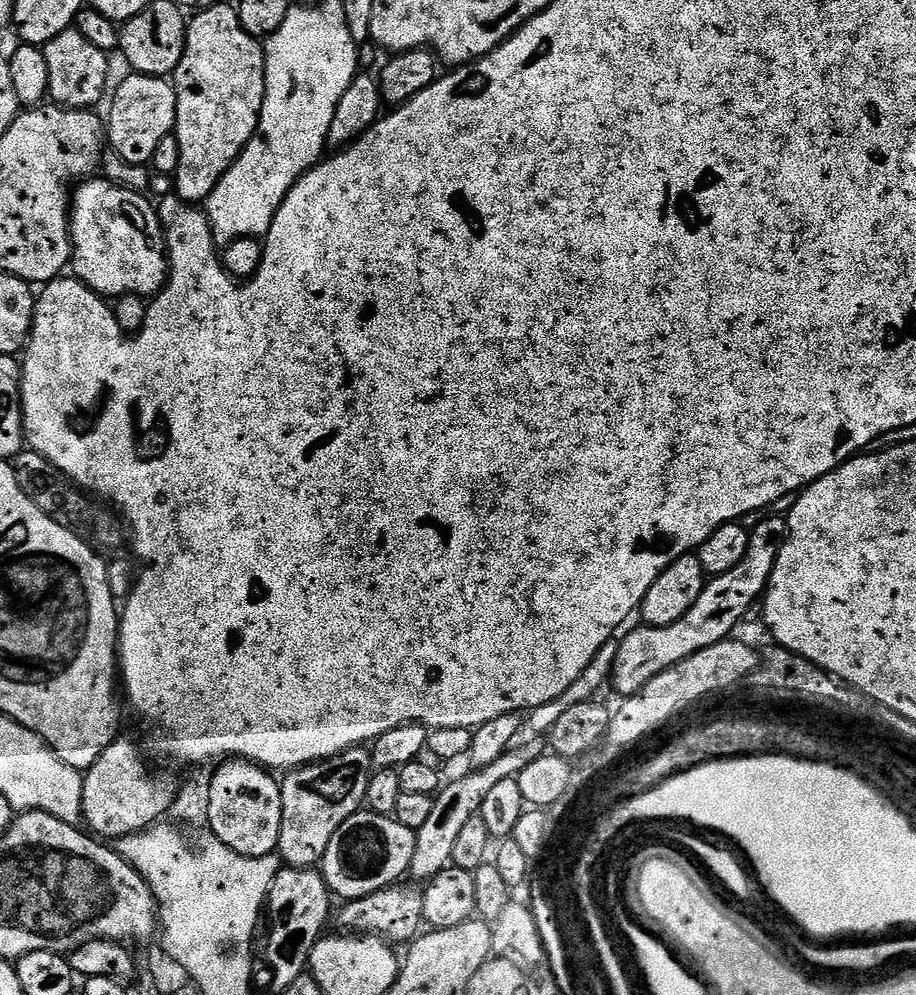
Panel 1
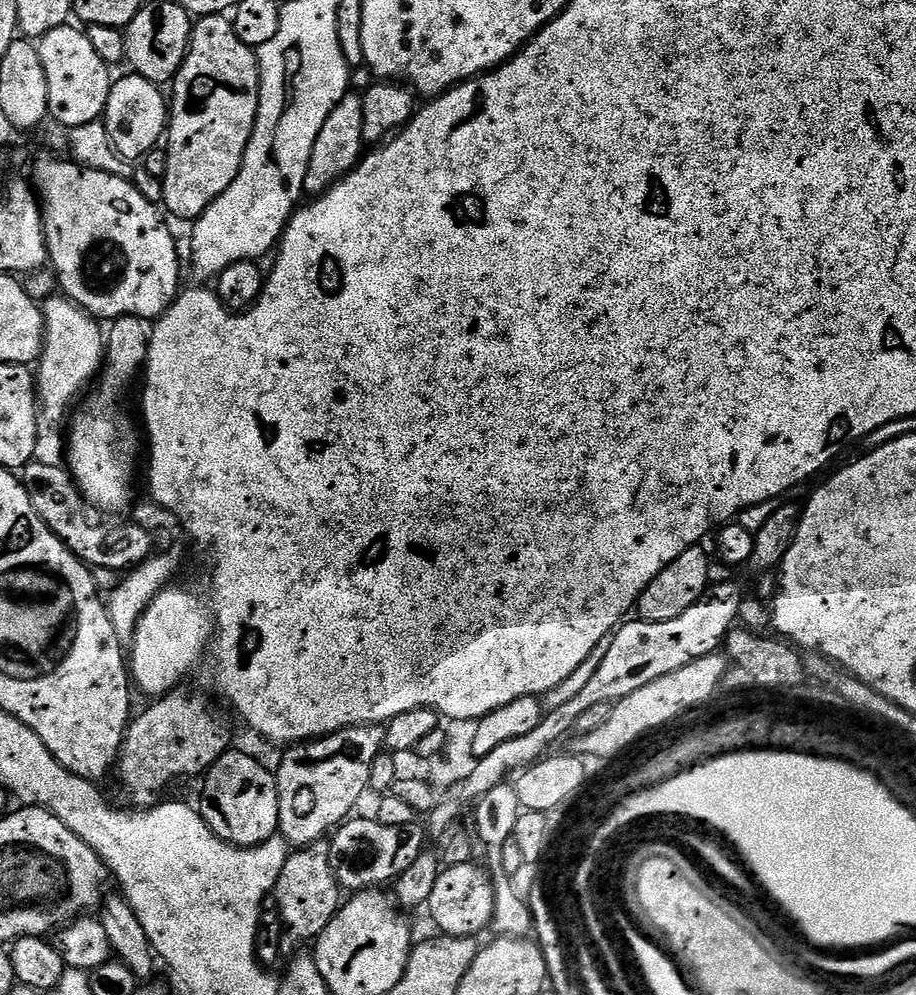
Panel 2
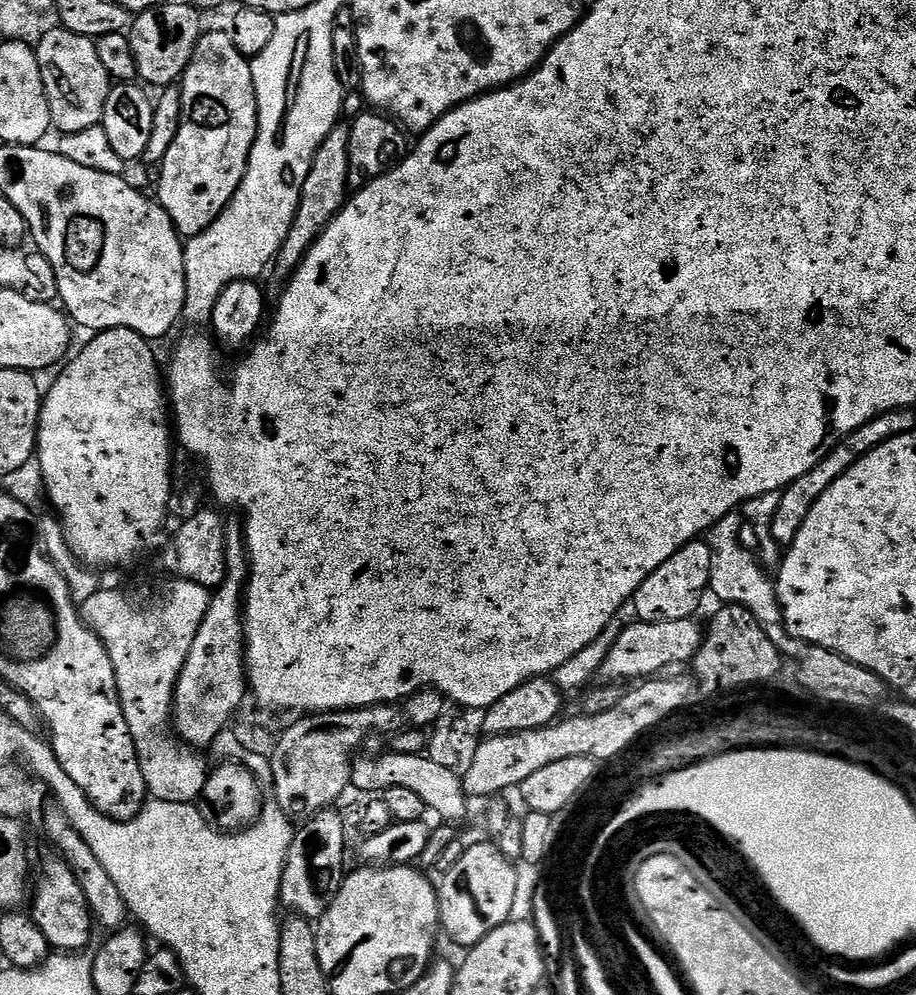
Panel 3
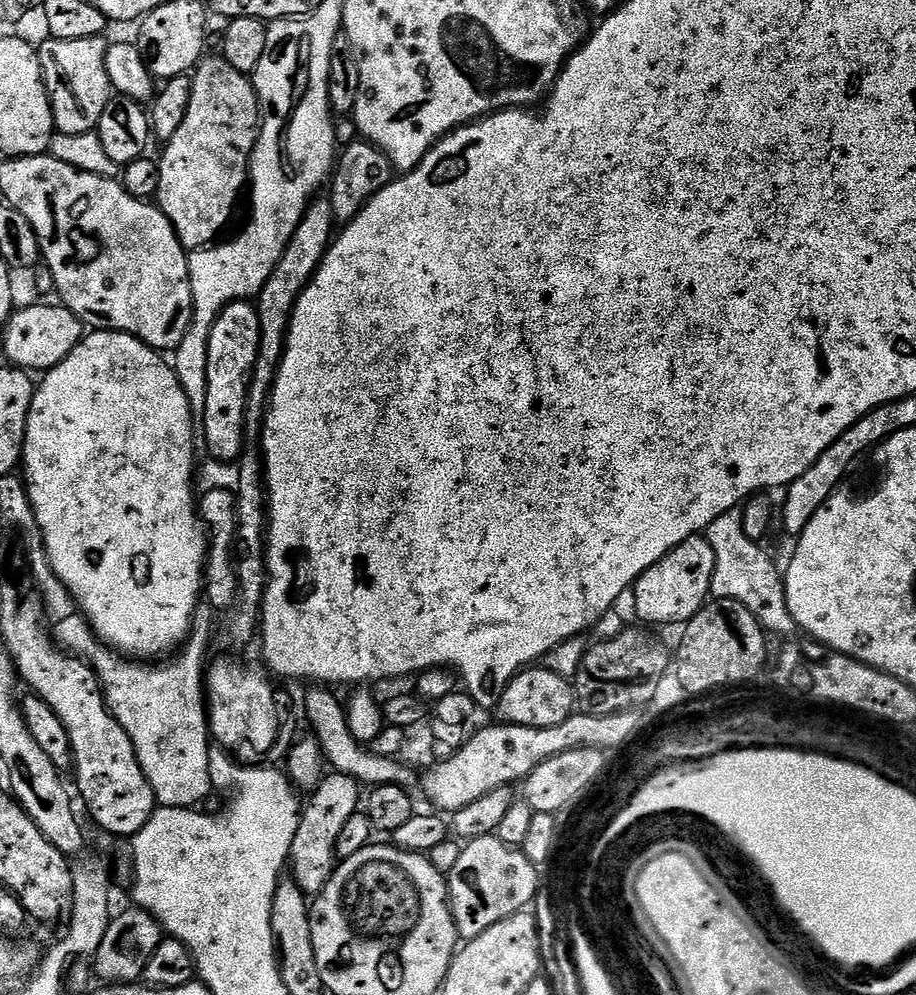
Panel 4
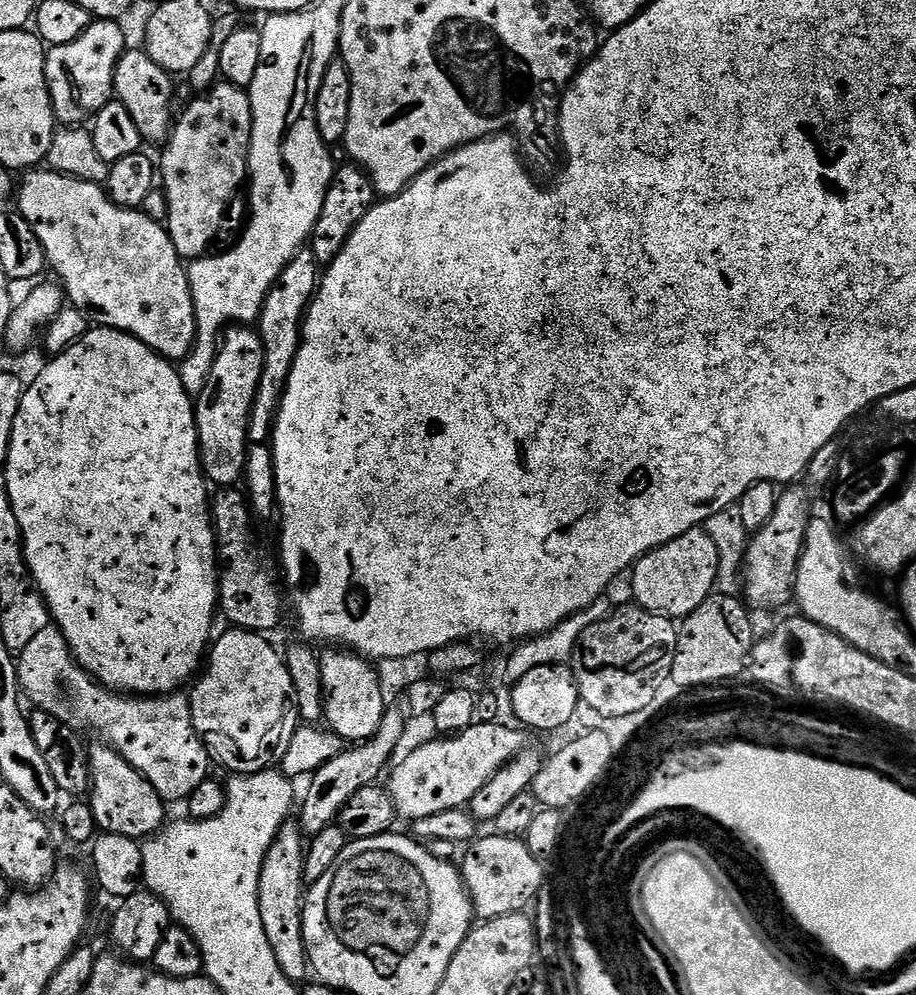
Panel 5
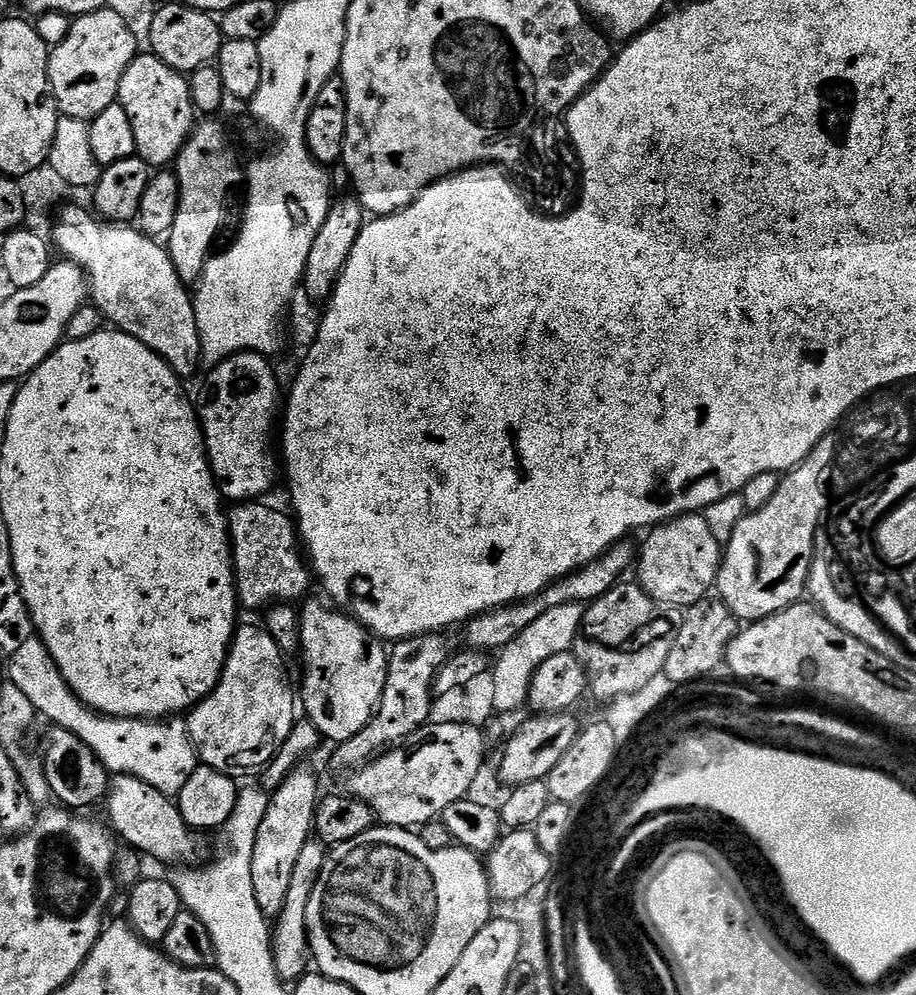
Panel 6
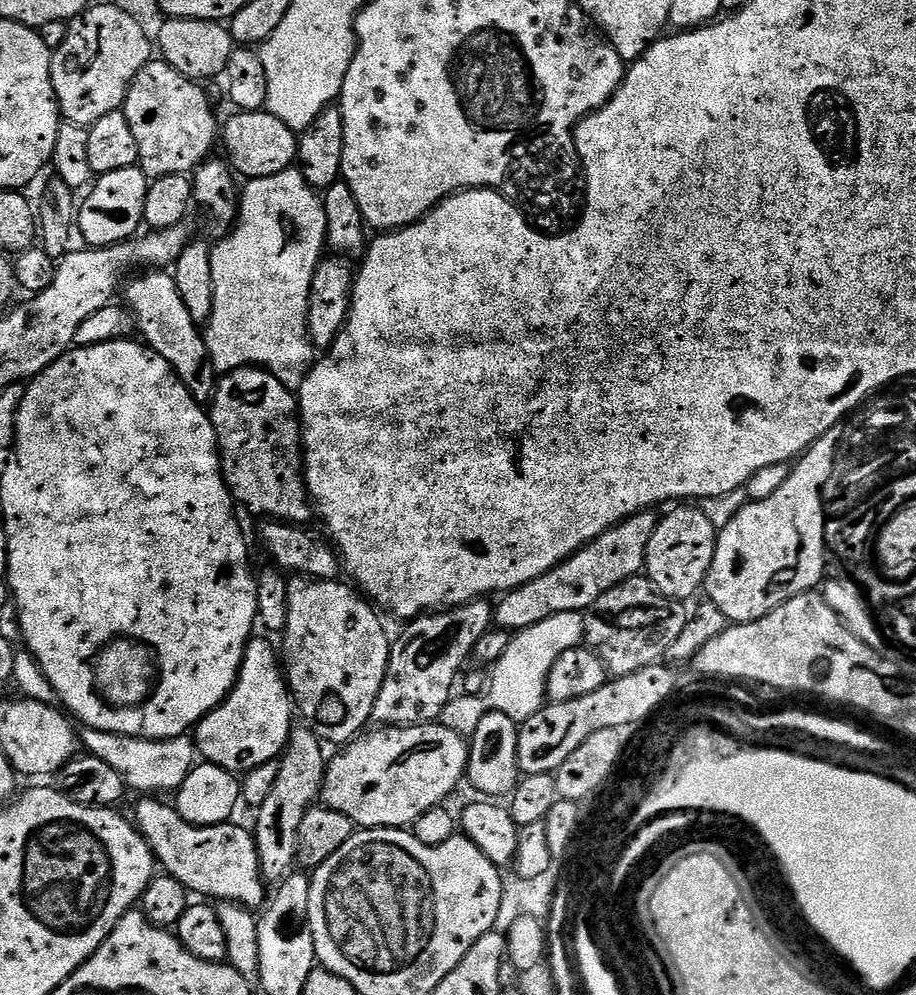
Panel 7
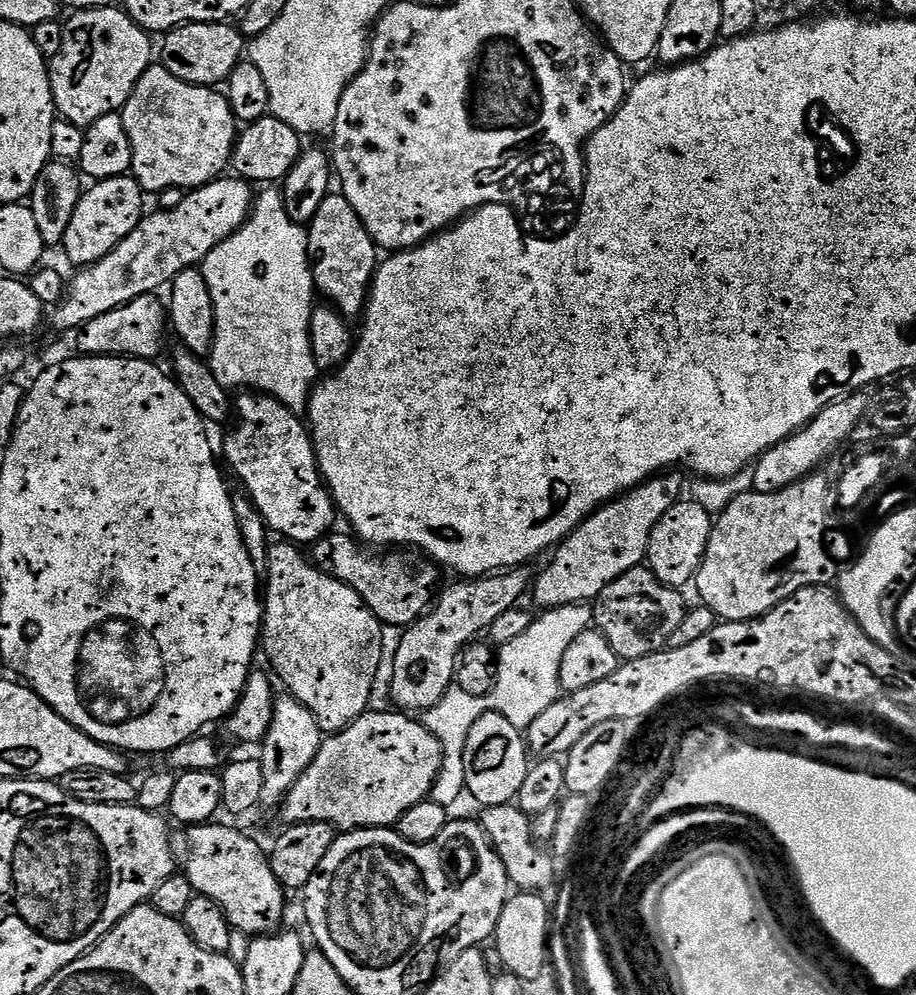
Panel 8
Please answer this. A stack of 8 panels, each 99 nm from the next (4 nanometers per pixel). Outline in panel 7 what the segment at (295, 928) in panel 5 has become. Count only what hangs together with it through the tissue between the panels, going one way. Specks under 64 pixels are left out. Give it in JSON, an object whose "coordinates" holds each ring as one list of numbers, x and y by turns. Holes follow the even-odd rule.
{"coordinates":[[308,726,293,727,288,736,288,743,278,760,278,778,266,794,266,802,255,809,256,850,260,859,260,873,265,881,279,882,293,871,297,863,296,847,298,846,298,826,302,818,321,799,324,787,324,770,326,767,325,745]]}

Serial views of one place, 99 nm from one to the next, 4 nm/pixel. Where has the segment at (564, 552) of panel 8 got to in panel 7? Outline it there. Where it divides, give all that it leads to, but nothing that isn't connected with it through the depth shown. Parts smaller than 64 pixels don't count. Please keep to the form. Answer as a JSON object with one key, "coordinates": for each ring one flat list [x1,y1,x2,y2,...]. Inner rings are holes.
{"coordinates":[[655,511,639,512,627,516,621,524,615,524,596,540,591,540,585,548,579,548,570,559,554,566,546,574,526,582,513,592,505,592,494,604,494,624,513,634,526,630,538,622,546,622,546,618,554,618,554,614,588,611,588,607,606,590,614,590,631,576,644,572,646,546,650,546,650,538,654,538,654,530,658,526,660,516]]}

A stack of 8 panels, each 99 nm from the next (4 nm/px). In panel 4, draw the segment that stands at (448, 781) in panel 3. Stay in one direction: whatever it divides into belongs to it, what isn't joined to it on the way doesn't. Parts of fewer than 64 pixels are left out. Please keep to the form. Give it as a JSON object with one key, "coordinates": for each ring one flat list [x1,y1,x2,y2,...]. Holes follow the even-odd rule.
{"coordinates":[[312,686,304,698,306,716,314,730,314,738,320,744,320,751,325,757,327,765,341,776,354,777,357,783,364,786,376,787,378,785,400,784,411,787,415,771,395,757,390,759,374,755,371,749,358,742,349,730,347,711,343,703,331,693,331,689,324,686]]}

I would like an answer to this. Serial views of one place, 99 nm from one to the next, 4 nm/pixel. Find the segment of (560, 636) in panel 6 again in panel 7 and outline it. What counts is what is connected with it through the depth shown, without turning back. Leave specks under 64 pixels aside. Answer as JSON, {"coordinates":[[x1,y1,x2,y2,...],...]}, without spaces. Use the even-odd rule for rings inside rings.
{"coordinates":[[579,612,554,614,554,618,546,618,546,622,538,622,526,630,513,635,510,646,506,646,506,654,497,660,491,669,492,681,488,684,488,697,475,700,472,696,460,696,448,701,444,707,442,722,450,730,460,736,470,738,485,714,491,710,501,712,517,721,529,720,546,703,546,682,550,678,550,666,566,650,581,647,584,638,584,618]]}

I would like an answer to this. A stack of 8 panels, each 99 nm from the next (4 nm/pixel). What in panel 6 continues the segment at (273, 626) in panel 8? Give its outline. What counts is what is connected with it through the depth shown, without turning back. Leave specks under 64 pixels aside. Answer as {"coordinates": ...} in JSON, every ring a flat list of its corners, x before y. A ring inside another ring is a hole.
{"coordinates":[[307,601,301,609,300,612,300,644,301,644,301,653,302,657,304,656,304,680,302,682,302,692,300,688,300,700,302,703,302,708,306,710,305,715,307,719,315,726,315,728,320,732,323,739,332,740,331,743,337,744,342,741,349,740,358,734,358,731,362,730,363,726,366,726,366,722,370,720,373,716,376,709,379,707,382,690,385,689,386,684,386,674,388,673,388,652,385,648,385,645,367,629,362,627,356,620,353,620,352,617,342,613,338,610,329,608,328,610,324,605,318,602]]}

